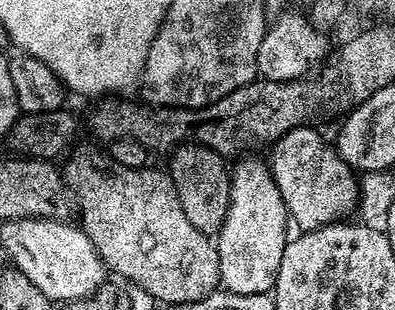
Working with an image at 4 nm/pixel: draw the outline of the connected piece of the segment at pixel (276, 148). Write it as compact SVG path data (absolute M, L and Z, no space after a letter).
M302 125L291 129L285 135L273 142L270 146L271 161L269 168L273 183L277 183L277 191L281 191L281 199L287 208L288 218L293 222L296 230L306 231L309 229L320 229L326 225L334 225L342 222L346 213L354 214L359 202L359 183L356 170L344 163L338 153L330 144L323 142L323 137L318 128Z

